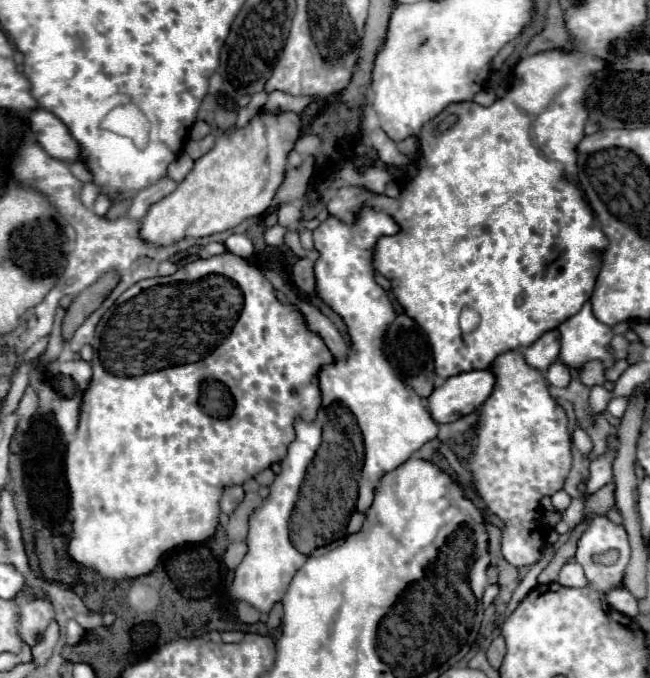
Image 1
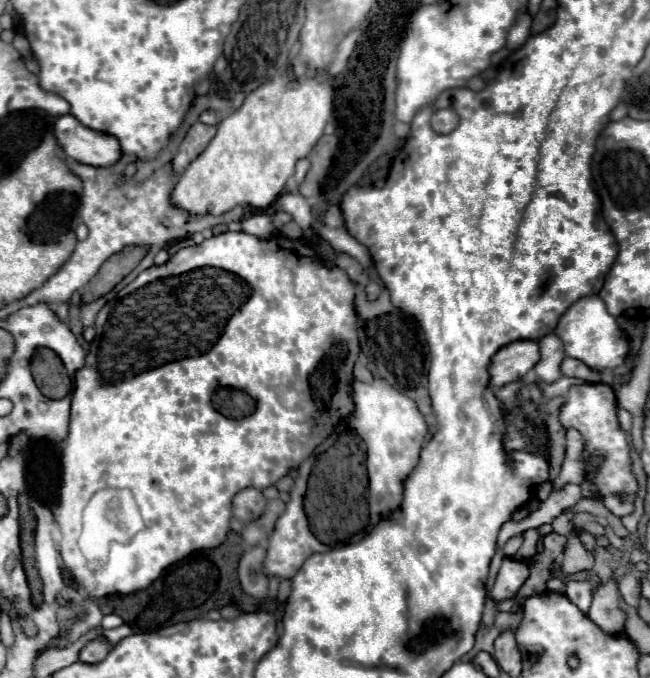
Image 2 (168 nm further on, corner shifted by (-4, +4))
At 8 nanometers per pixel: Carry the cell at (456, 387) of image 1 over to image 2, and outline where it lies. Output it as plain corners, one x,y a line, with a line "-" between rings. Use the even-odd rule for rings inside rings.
514,341
500,349
488,367
490,385
504,387
512,381
522,379
538,361
536,341

